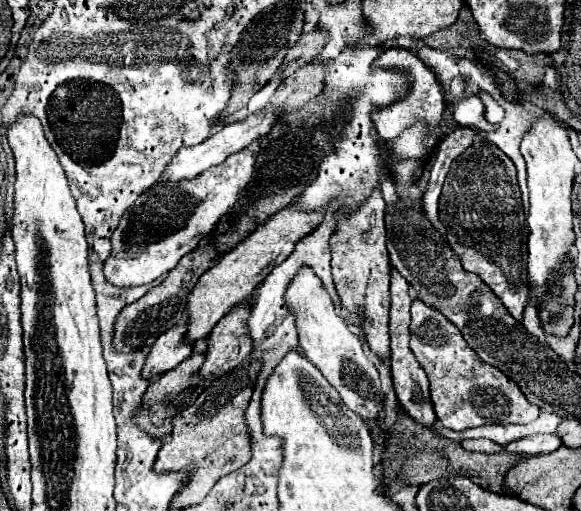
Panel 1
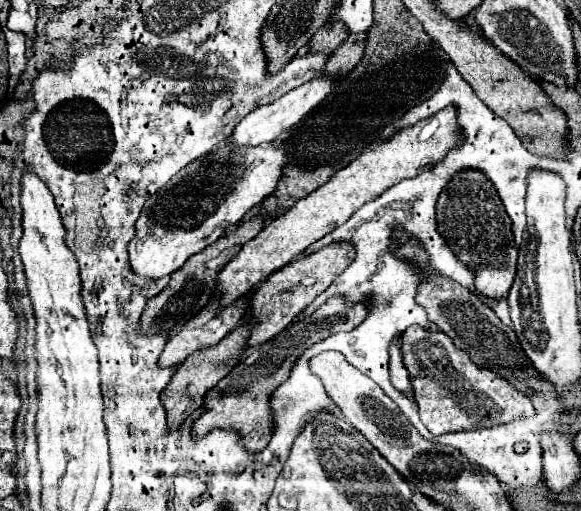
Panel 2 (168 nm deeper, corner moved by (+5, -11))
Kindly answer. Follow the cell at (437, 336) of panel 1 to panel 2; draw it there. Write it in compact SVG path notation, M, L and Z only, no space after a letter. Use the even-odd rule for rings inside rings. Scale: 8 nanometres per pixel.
M417 325L409 327L401 337L401 353L411 377L421 421L433 435L471 427L493 427L535 415L531 399L525 393L515 389L507 379L495 375L495 371L475 365L469 355L459 351L439 329L425 331Z

